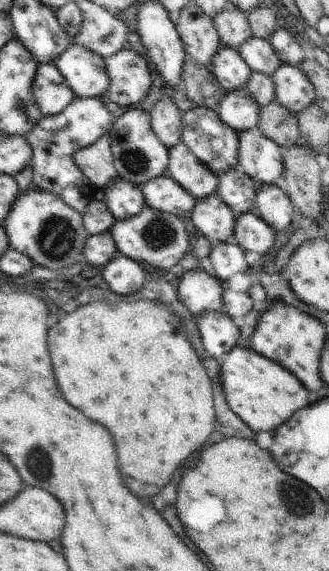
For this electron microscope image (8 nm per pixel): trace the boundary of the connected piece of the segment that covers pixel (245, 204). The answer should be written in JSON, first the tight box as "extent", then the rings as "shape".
{"extent":[216,166,262,219],"shape":[[[234,166],[218,178],[216,194],[231,208],[235,219],[255,208],[255,198],[262,190],[260,183],[239,173]]]}

